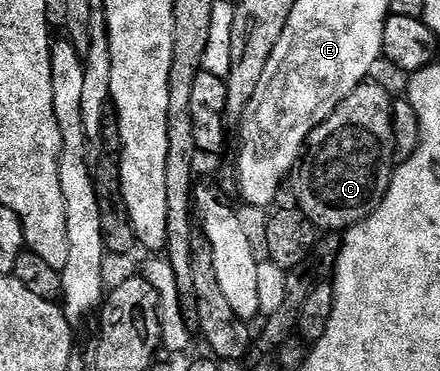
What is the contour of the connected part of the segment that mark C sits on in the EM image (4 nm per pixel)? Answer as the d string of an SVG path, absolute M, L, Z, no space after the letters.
M373 80L360 83L350 96L341 100L335 112L314 132L302 147L300 161L296 163L291 175L290 186L296 193L295 205L309 218L320 232L346 232L351 226L364 222L378 208L390 188L394 169L392 157L392 104L393 95L388 95L384 86Z

